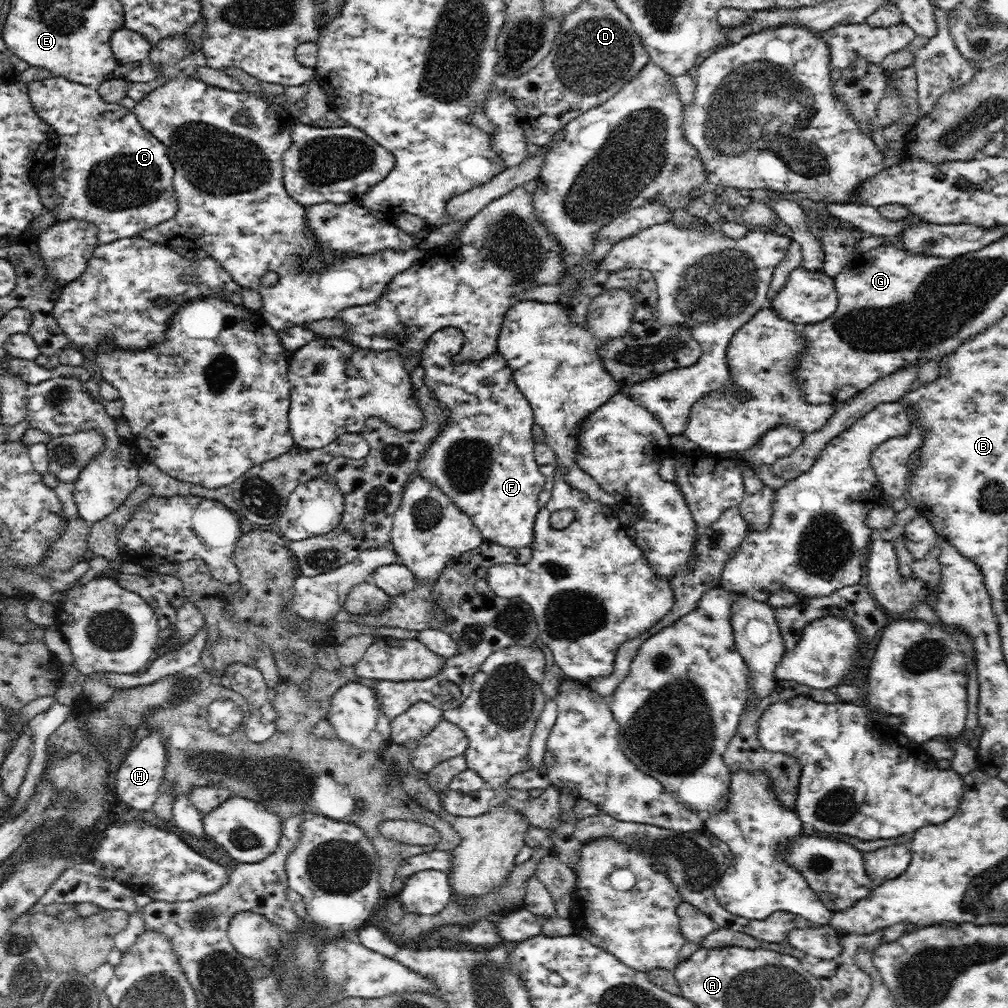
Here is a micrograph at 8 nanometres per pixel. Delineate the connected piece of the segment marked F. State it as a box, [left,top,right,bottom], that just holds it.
[416,327,546,549]

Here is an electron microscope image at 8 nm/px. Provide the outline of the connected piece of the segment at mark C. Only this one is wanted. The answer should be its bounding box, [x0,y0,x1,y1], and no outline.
[27,77,178,245]

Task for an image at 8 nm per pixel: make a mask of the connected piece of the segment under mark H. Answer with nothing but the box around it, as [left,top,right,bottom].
[112,733,167,812]

